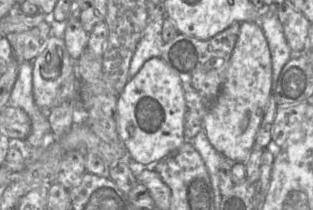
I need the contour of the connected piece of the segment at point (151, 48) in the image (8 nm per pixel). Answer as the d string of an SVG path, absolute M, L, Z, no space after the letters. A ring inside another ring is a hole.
M165 16L157 17L145 28L130 63L129 79L140 71L147 60L161 57L165 43L162 39L164 18Z

